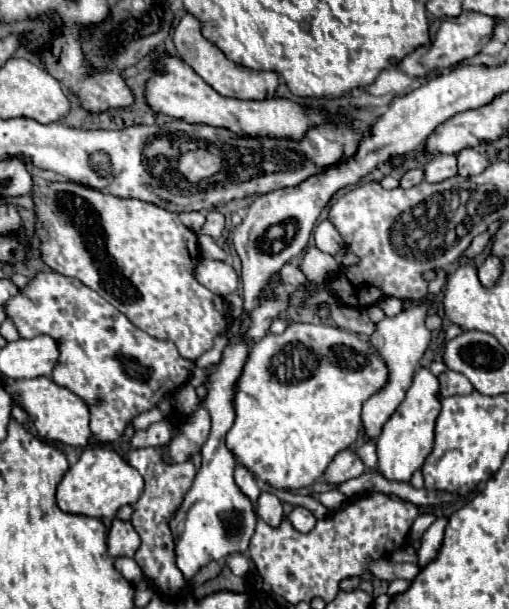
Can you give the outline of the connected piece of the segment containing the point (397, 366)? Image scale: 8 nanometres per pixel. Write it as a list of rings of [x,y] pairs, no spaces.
[[[421,304],[417,308],[403,310],[393,318],[383,318],[377,324],[377,330],[369,338],[369,342],[373,346],[373,352],[385,362],[385,366],[389,370],[389,378],[387,378],[387,384],[363,404],[361,420],[363,420],[363,432],[365,432],[367,440],[377,440],[379,438],[385,422],[393,416],[397,406],[403,402],[403,398],[405,398],[405,394],[407,394],[407,390],[413,382],[415,368],[417,368],[419,360],[423,358],[429,342],[431,342],[431,332],[425,328],[427,306],[429,304]]]

